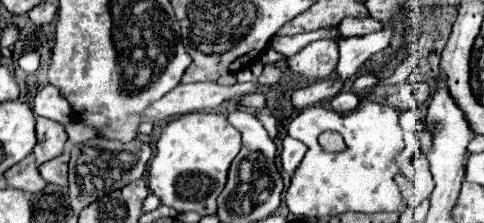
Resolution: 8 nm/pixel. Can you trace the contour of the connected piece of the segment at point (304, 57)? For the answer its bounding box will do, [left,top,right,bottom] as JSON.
[288,40,338,80]

